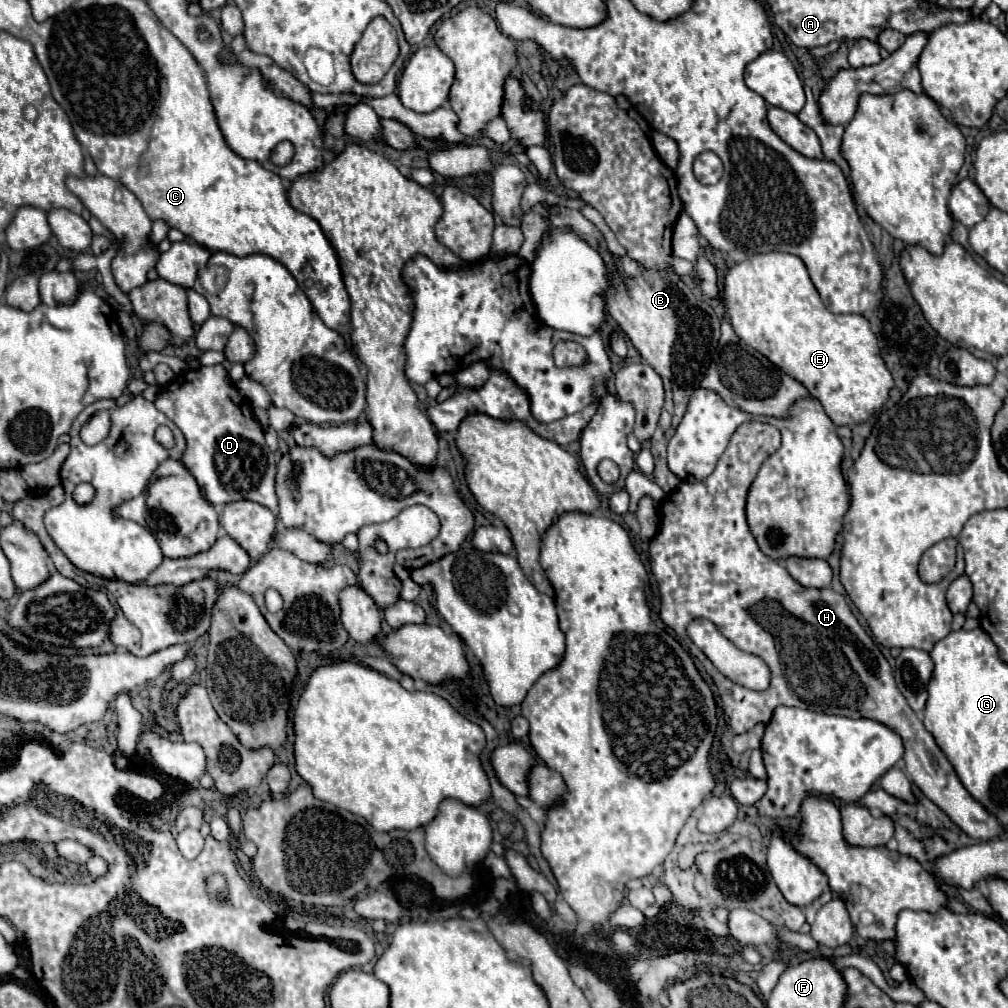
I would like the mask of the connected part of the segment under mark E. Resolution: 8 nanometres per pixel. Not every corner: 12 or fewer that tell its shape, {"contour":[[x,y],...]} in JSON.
{"contour":[[806,265],[726,269],[734,333],[816,397],[866,421],[894,379],[862,315],[830,313]]}

